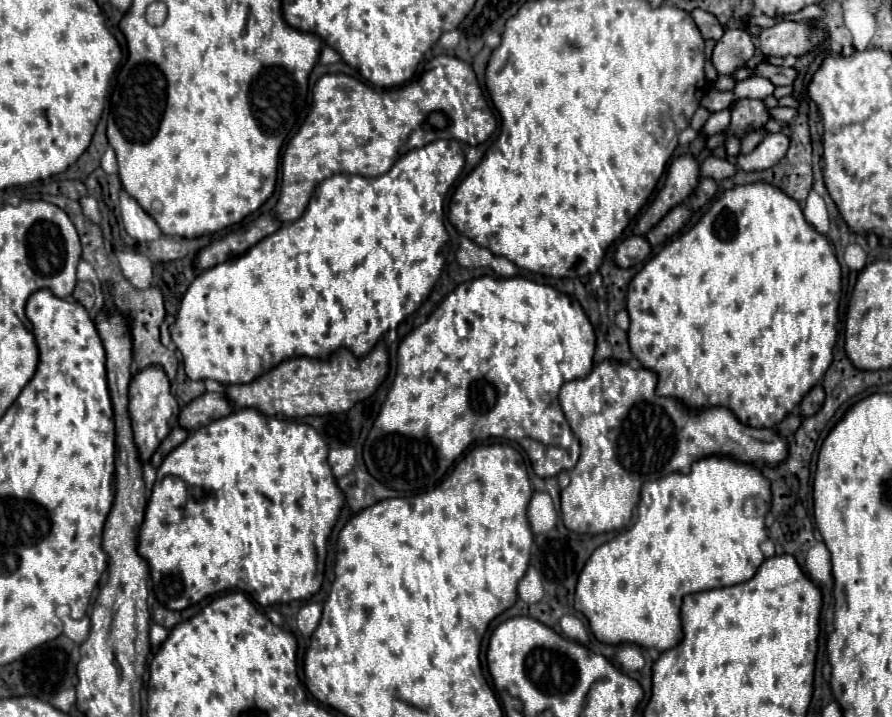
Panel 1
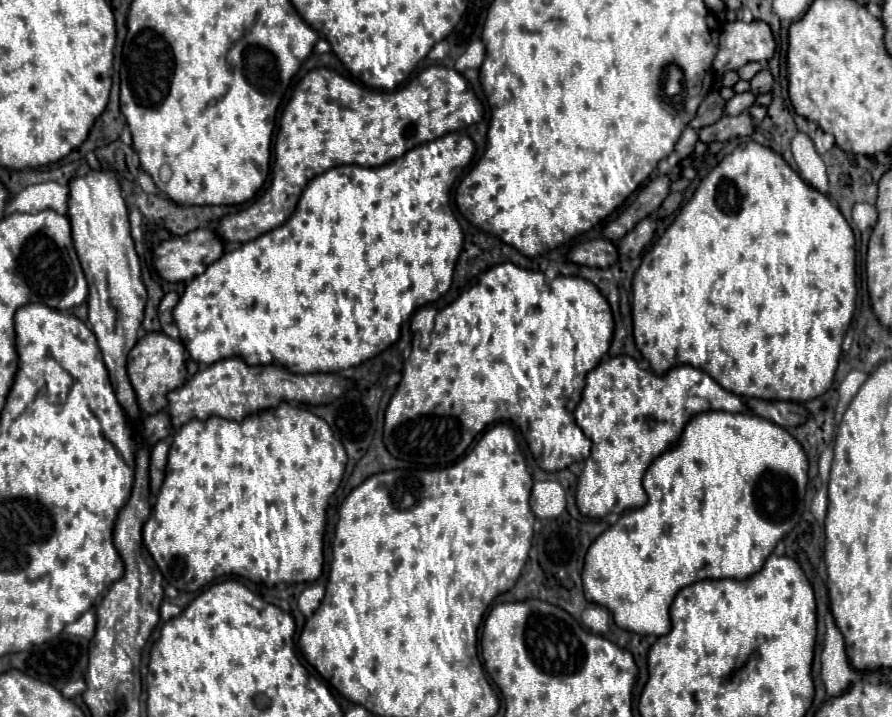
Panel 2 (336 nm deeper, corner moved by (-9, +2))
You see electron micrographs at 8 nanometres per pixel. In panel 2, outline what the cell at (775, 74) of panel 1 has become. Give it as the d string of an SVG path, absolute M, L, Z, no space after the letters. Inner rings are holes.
M764 69L764 71L756 73L756 75L754 75L754 79L750 81L750 85L752 85L752 93L754 93L754 95L760 95L760 93L768 93L768 91L772 89L772 85L774 85L772 73L770 73L768 69Z

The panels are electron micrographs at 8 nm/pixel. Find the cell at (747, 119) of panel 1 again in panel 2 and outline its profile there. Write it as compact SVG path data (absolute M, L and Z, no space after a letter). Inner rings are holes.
M748 111L730 117L724 115L720 121L716 121L710 127L700 129L700 141L704 143L714 143L714 141L730 141L734 137L748 137L754 133L754 123Z

